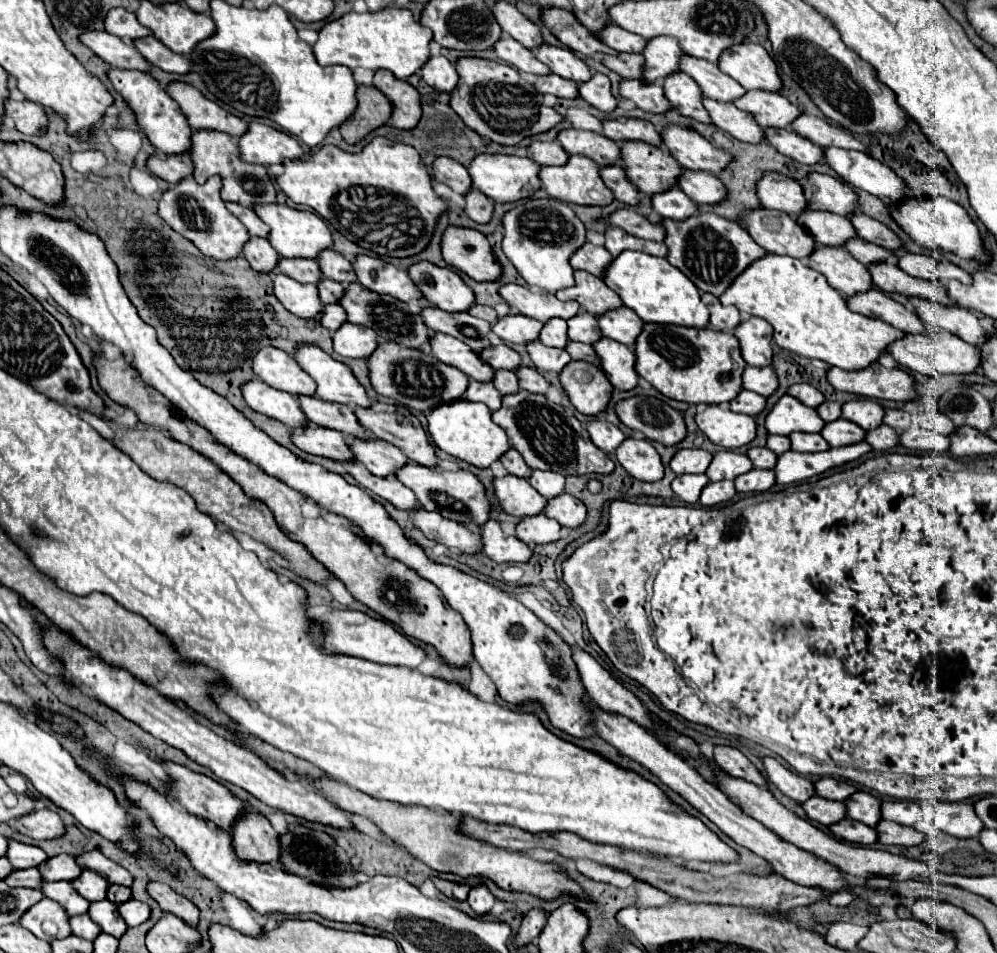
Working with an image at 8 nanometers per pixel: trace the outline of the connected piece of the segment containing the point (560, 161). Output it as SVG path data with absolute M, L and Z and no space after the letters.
M535 140L527 148L527 152L541 166L563 166L569 160L569 154L557 142L539 142L539 140Z

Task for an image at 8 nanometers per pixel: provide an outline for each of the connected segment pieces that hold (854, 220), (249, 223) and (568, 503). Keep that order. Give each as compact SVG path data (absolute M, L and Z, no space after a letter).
M857 212L857 216L851 216L851 224L857 228L857 236L867 240L867 242L883 246L883 248L887 248L891 252L903 248L901 240L897 238L897 234L893 230L889 230L885 224L865 216L863 212Z
M227 202L227 208L229 208L229 212L233 212L245 224L245 228L249 230L251 236L261 236L261 238L269 236L269 226L255 214L255 210L233 204L233 202Z
M565 494L557 496L557 500L549 502L549 508L545 508L545 516L557 520L565 528L577 528L587 518L587 508L581 500Z

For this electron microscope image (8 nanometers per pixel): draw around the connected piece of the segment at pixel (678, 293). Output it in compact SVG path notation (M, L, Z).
M625 250L605 270L603 282L613 292L617 292L623 304L631 308L643 322L675 324L675 326L687 326L687 328L709 326L709 310L701 302L701 292L685 274L673 268L665 258L655 258L645 252Z

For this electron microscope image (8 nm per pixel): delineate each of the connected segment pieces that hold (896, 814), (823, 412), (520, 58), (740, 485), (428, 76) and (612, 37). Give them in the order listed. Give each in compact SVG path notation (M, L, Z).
M883 802L883 820L893 820L903 826L913 826L921 822L923 812L917 802Z
M825 402L825 404L821 404L821 408L817 410L817 414L825 422L833 422L833 420L837 420L841 416L841 404L837 404L837 402Z
M503 38L501 42L497 42L497 48L493 48L493 50L499 56L499 60L515 66L521 72L529 72L529 74L535 74L535 76L551 74L549 66L539 62L531 50L527 50L523 44L519 44L513 38Z
M749 470L741 478L735 480L737 492L767 492L775 484L775 472L773 470Z
M433 56L429 60L429 64L425 64L425 68L421 68L419 74L437 92L451 94L459 82L455 66L445 56Z
M609 24L609 28L605 28L605 32L597 34L601 38L601 42L605 42L607 46L611 46L617 52L629 52L629 54L641 54L647 46L647 40L631 34L623 28L619 28L617 24Z

